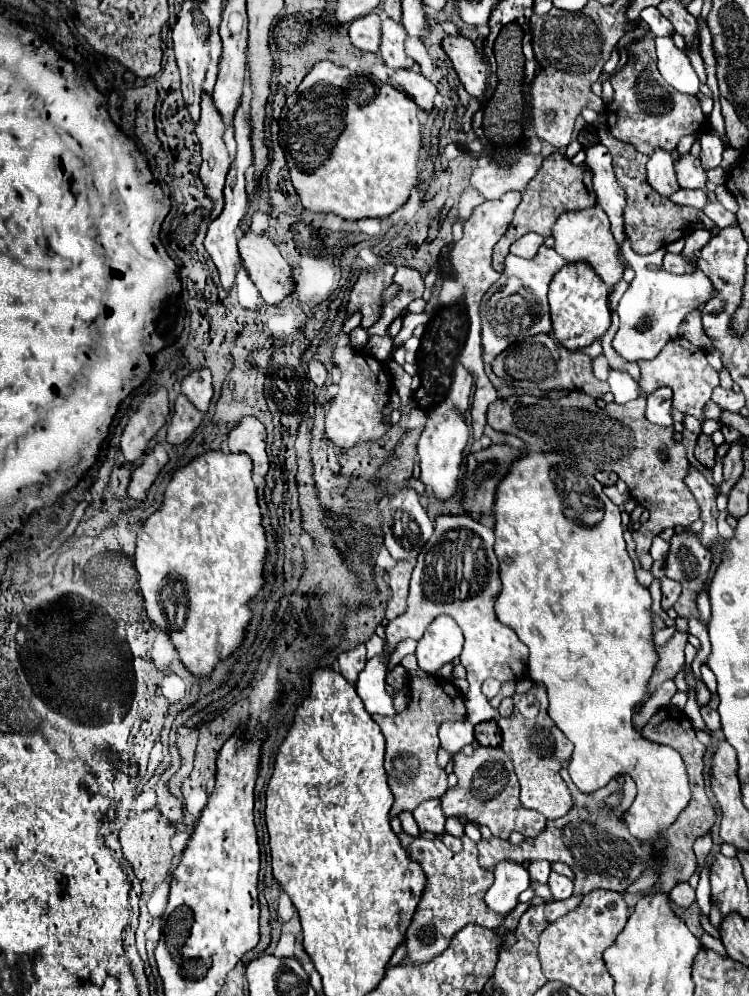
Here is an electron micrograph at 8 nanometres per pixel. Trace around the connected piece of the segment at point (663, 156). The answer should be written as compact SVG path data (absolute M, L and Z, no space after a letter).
M656 149L650 155L648 161L648 183L660 193L670 197L670 193L676 193L680 189L674 173L674 159L668 151Z

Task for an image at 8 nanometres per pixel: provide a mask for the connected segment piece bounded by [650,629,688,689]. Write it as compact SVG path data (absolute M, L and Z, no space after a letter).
M674 631L674 635L668 639L670 643L666 643L664 647L658 649L660 653L660 661L656 667L656 673L652 677L650 689L658 689L660 683L674 679L678 675L678 671L682 671L684 667L684 645L688 641L688 631Z

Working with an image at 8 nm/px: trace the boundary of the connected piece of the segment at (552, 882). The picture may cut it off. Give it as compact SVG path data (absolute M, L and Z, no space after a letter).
M556 871L550 873L548 887L550 887L550 891L552 891L552 895L554 895L556 901L568 899L572 895L572 881L568 877L564 877L564 875L558 875Z

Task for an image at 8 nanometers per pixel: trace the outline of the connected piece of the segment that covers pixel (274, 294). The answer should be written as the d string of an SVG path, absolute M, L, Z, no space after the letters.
M248 231L238 241L238 251L250 279L258 287L264 301L268 305L280 305L280 301L292 293L294 277L278 247L266 235Z

